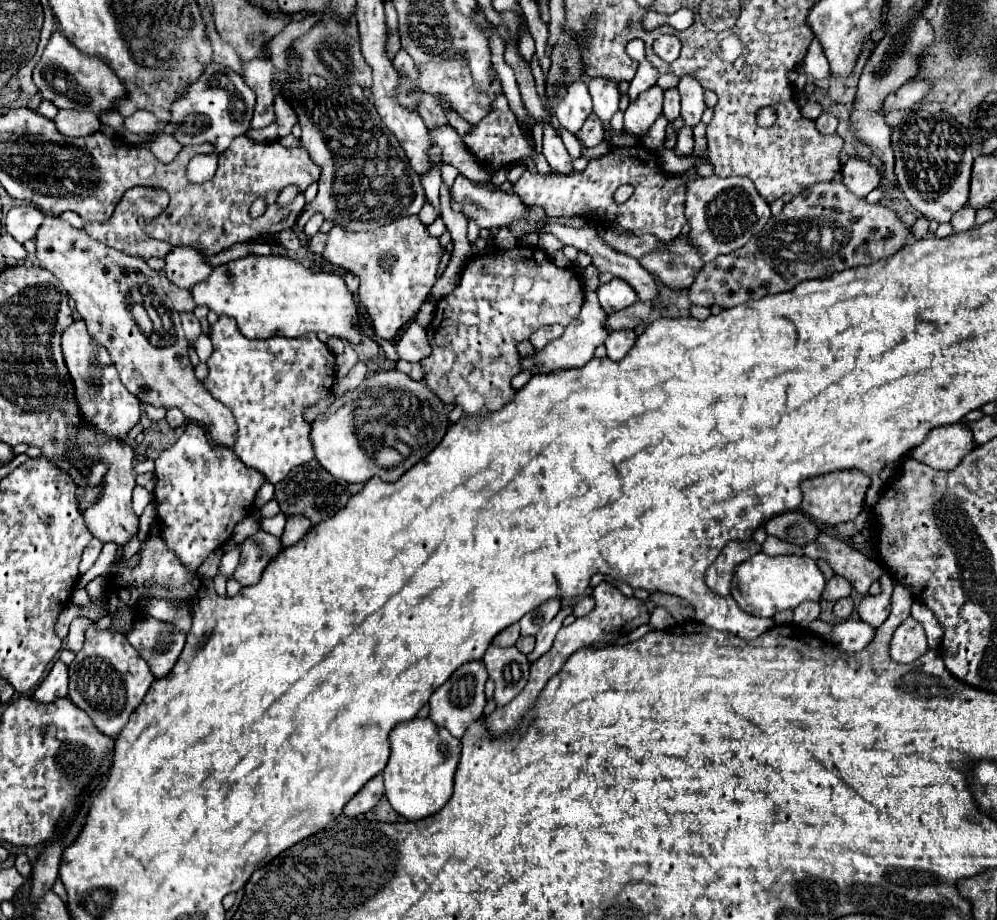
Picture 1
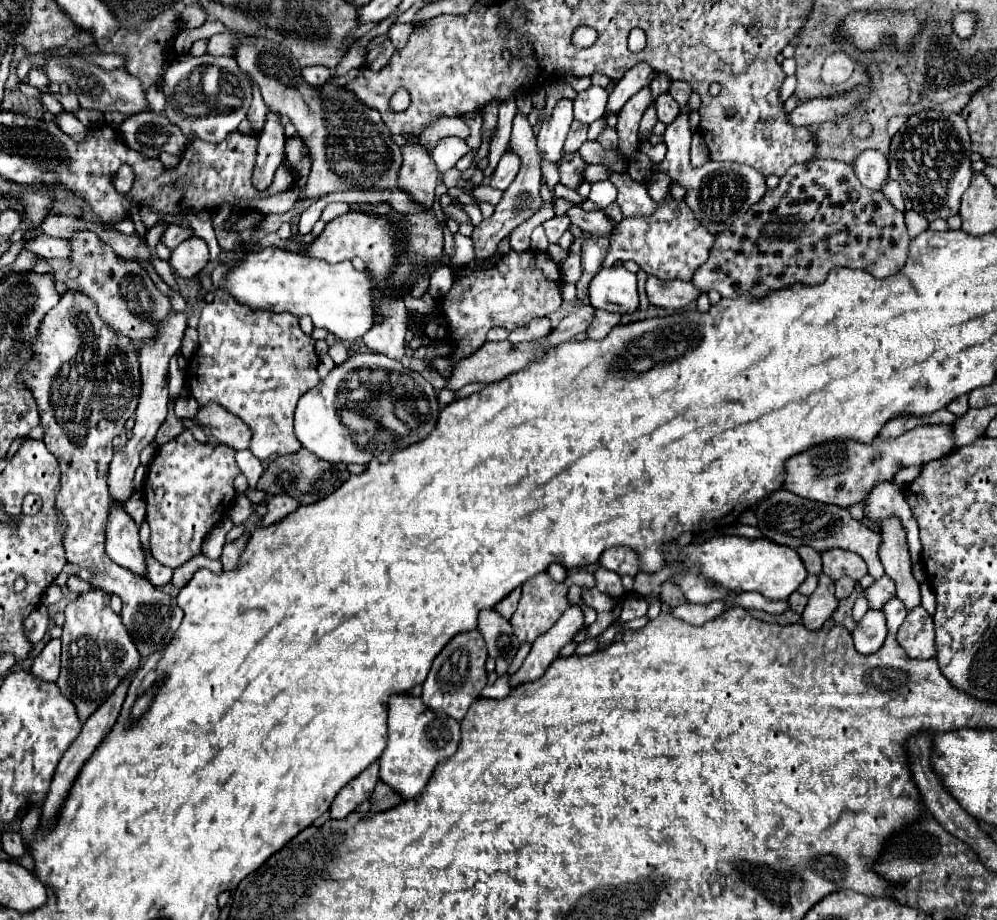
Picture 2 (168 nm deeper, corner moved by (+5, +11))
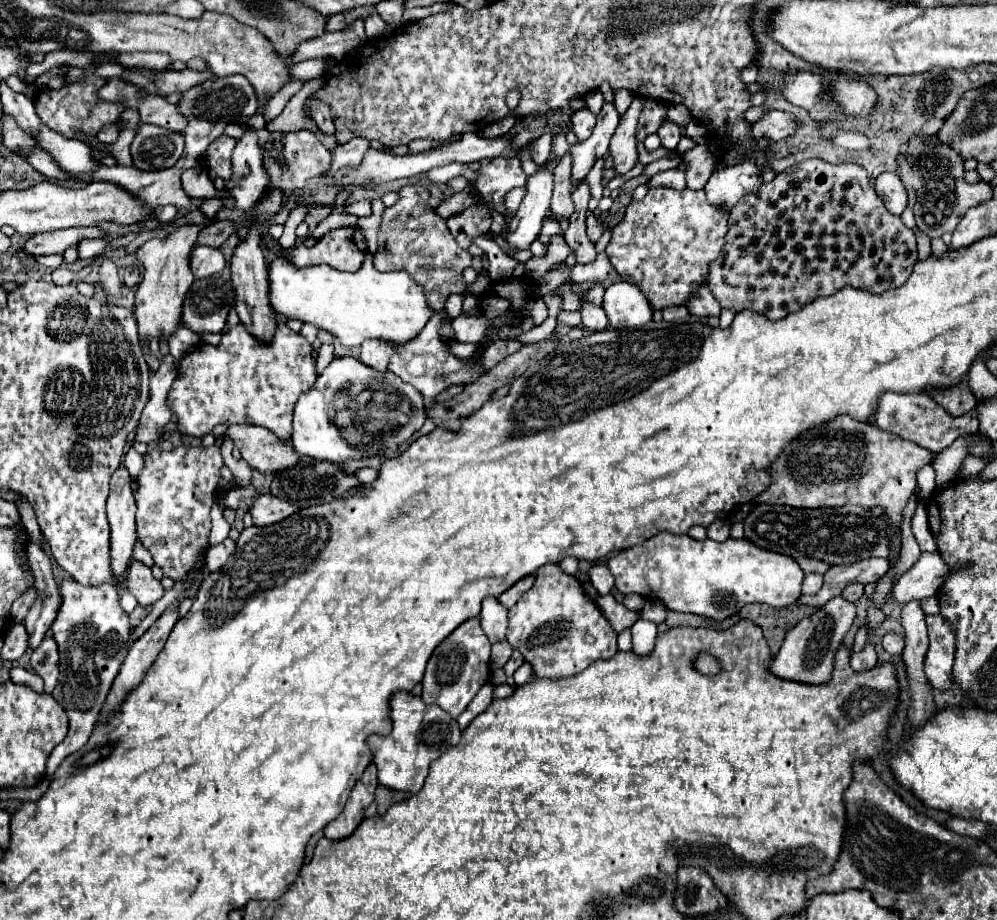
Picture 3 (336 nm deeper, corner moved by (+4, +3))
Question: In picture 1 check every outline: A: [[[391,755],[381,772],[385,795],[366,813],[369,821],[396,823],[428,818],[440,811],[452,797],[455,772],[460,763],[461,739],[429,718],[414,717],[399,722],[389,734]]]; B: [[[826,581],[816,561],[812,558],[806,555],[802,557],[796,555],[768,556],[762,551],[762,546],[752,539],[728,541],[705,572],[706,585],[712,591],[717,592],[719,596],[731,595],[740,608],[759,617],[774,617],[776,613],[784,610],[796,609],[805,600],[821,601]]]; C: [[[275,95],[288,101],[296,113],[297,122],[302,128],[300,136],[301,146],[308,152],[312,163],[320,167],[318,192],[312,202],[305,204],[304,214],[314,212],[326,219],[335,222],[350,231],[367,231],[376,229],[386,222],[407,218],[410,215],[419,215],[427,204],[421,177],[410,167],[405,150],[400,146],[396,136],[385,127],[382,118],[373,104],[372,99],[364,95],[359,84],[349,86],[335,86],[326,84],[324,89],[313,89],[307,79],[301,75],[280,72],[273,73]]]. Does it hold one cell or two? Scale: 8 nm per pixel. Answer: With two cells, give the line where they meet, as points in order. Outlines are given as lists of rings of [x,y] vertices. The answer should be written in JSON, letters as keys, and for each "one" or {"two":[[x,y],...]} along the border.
{"A":{"two":[[385,794],[389,804],[405,820]]},"B":{"two":[[761,551],[744,559],[734,568],[731,575],[731,594]]},"C":"one"}

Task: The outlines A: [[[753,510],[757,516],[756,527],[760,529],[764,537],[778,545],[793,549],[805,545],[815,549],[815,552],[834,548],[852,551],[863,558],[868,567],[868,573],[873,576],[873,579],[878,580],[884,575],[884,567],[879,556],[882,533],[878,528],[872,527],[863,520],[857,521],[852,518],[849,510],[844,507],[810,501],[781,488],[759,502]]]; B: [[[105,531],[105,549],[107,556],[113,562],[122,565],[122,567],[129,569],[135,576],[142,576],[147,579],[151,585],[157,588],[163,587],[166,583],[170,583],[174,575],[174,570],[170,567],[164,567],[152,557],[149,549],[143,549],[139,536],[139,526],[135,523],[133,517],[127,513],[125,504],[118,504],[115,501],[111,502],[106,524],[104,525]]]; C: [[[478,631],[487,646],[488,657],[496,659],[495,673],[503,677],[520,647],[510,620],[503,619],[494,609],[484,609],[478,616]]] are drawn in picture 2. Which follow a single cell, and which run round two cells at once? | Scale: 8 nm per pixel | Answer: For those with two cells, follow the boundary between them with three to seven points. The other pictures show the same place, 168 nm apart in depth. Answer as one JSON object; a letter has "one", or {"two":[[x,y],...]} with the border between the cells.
{"A":"one","B":{"two":[[142,548],[143,561],[145,563],[143,576]]},"C":"one"}

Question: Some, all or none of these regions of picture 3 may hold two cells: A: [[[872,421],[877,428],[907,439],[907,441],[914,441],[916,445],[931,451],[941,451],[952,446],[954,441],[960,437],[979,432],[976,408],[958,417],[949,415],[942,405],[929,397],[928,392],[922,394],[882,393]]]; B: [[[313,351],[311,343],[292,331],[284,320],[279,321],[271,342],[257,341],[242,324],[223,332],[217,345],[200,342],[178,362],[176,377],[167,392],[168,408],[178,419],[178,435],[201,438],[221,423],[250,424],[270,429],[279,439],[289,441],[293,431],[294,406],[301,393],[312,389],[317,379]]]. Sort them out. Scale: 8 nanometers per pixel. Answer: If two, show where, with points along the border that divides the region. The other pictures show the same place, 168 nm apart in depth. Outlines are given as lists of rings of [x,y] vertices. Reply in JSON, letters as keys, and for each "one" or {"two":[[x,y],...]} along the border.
{"A":"one","B":"one"}

